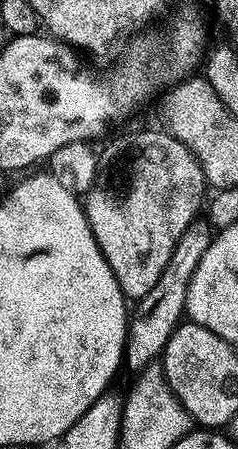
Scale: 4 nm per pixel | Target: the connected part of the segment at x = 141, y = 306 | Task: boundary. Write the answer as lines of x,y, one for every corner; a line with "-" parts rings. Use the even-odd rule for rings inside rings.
200,217
191,222
189,229
181,233
173,249
173,257
169,257
169,265
165,265
165,273
161,273
157,285
153,285
153,289
149,289
149,293
134,304
125,344
125,361
129,367
131,365
132,372
142,371
162,356
164,345
184,318
189,281
197,265
201,265
201,257
205,257
205,249
209,249
212,238
213,228
206,218

